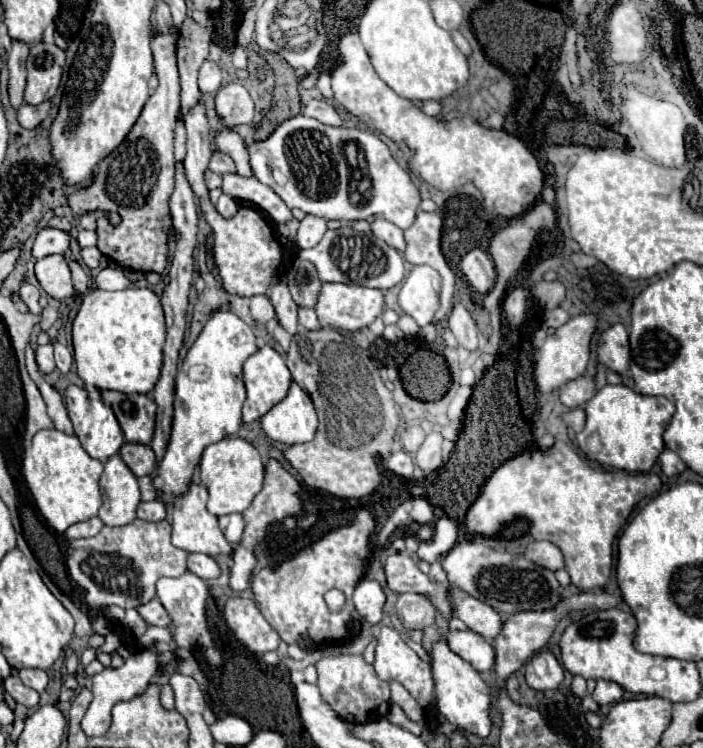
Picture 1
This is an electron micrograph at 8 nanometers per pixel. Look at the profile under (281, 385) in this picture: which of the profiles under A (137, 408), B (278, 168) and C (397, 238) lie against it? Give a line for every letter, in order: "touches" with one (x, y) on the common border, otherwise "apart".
A: apart
B: apart
C: apart

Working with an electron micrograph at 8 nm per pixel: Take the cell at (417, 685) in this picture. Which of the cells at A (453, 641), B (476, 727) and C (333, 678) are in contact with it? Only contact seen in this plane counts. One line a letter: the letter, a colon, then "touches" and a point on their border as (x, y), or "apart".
A: apart
B: touches (433, 681)
C: touches (381, 678)

